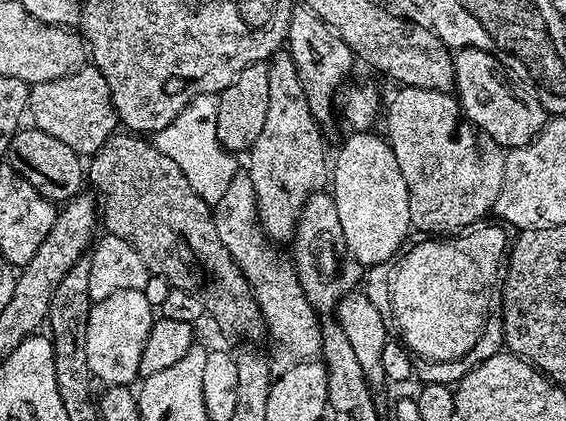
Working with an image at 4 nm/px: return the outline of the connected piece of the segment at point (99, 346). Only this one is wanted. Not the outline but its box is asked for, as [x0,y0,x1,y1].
[86,289,156,385]

